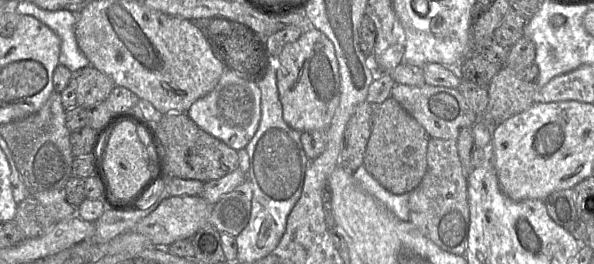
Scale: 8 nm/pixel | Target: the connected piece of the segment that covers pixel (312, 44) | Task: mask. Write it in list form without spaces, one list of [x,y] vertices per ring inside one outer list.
[[[318,29],[302,32],[300,37],[283,47],[275,59],[275,70],[279,100],[283,119],[287,125],[298,132],[326,130],[339,106],[340,75],[335,49],[332,42]]]

